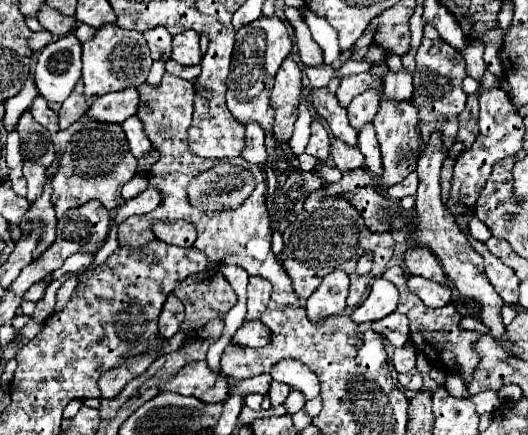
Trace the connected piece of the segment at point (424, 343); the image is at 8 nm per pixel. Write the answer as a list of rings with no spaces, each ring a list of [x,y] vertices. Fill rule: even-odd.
[[[392,266],[390,270],[384,272],[384,278],[388,282],[392,282],[398,292],[400,292],[400,302],[398,302],[398,312],[406,314],[410,320],[410,338],[414,348],[424,354],[434,368],[444,370],[448,374],[460,374],[464,386],[468,386],[472,382],[472,374],[480,362],[478,352],[474,350],[474,342],[478,342],[480,334],[478,332],[470,332],[460,328],[460,320],[462,316],[456,312],[456,308],[452,304],[446,304],[442,308],[428,308],[416,294],[412,294],[406,286],[406,272],[400,266]]]

